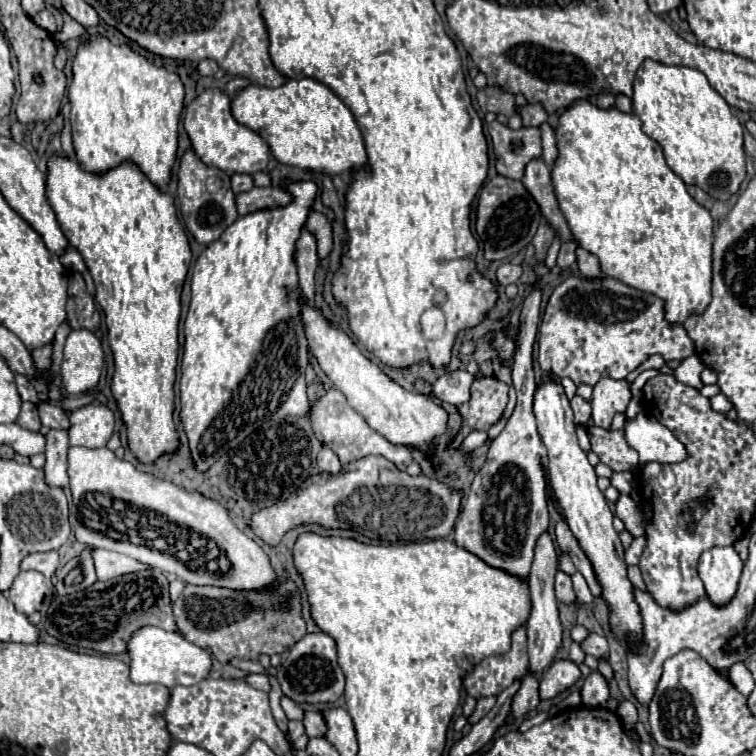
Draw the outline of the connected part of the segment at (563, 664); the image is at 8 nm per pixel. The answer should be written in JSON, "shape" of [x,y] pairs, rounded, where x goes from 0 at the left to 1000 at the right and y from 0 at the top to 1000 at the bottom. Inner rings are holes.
{"shape":[[[734,873],[713,902],[713,921],[718,926],[721,923],[734,923],[739,915],[750,913],[758,902],[763,902],[766,894],[769,894],[769,889],[766,889],[761,876]]]}

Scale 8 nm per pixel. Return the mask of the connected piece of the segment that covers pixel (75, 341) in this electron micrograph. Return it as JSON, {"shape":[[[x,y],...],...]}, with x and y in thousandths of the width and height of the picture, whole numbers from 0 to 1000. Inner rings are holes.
{"shape":[[[94,437],[86,455],[86,471],[81,481],[83,511],[91,521],[120,516],[136,489],[136,460],[126,439]]]}

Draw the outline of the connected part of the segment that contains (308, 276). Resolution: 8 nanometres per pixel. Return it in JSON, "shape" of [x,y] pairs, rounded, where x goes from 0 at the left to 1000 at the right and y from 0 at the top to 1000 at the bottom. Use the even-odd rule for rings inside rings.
{"shape":[[[401,304],[390,325],[390,347],[396,360],[396,381],[409,405],[417,405],[417,357],[419,357],[419,315],[414,307]]]}

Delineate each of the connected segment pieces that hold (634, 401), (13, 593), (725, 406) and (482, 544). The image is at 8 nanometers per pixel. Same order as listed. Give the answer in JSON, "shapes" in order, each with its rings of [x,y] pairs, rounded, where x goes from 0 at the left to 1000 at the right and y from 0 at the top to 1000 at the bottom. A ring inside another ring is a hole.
{"shapes":[[[[856,489],[856,492],[848,492],[848,495],[840,500],[840,505],[837,505],[837,511],[835,511],[835,528],[827,544],[827,549],[832,556],[840,553],[841,549],[849,544],[851,532],[848,532],[848,516],[851,516],[853,505],[856,505],[858,500],[869,497],[869,495],[872,495],[869,489]]],[[[38,754],[38,757],[25,757],[12,780],[12,791],[25,810],[41,815],[44,810],[54,807],[57,791],[70,783],[70,774],[67,770],[65,772],[65,767],[54,757]]],[[[954,519],[940,526],[940,537],[943,537],[946,545],[954,545],[954,548],[962,548],[962,545],[970,540],[970,534],[967,534],[967,532],[962,529],[962,524],[954,521]]],[[[708,378],[702,384],[702,392],[694,394],[687,418],[687,444],[679,479],[679,511],[684,516],[684,537],[676,553],[671,556],[665,571],[649,585],[644,611],[631,624],[615,672],[607,683],[607,690],[602,693],[604,722],[634,735],[647,749],[663,751],[689,765],[700,762],[708,717],[713,706],[724,701],[726,693],[721,651],[724,595],[713,579],[710,556],[705,548],[705,526],[710,519],[710,508],[705,500],[705,455],[710,444],[713,413],[716,381]]]]}

